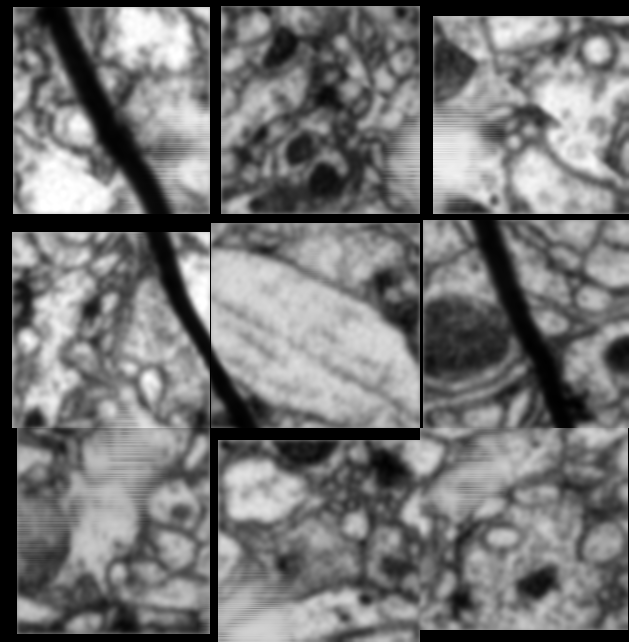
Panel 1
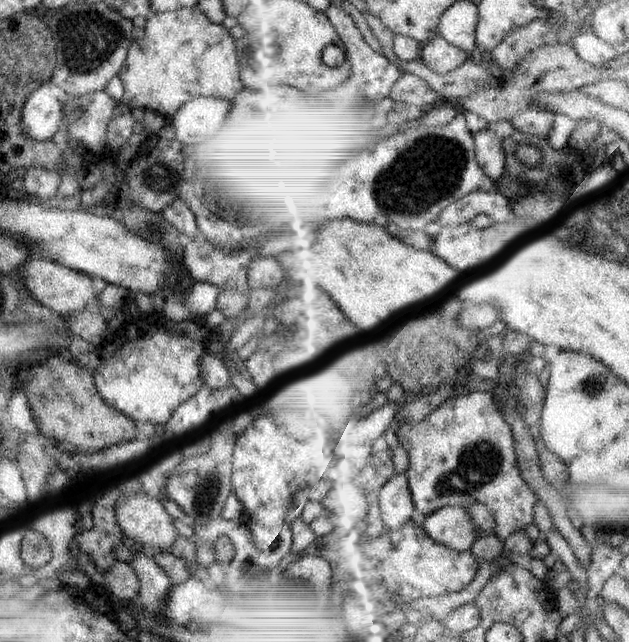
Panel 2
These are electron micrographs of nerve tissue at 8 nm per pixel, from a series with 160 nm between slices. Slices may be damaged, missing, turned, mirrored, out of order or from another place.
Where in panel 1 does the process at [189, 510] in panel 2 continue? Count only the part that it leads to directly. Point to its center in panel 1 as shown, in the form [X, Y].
[58, 308]

